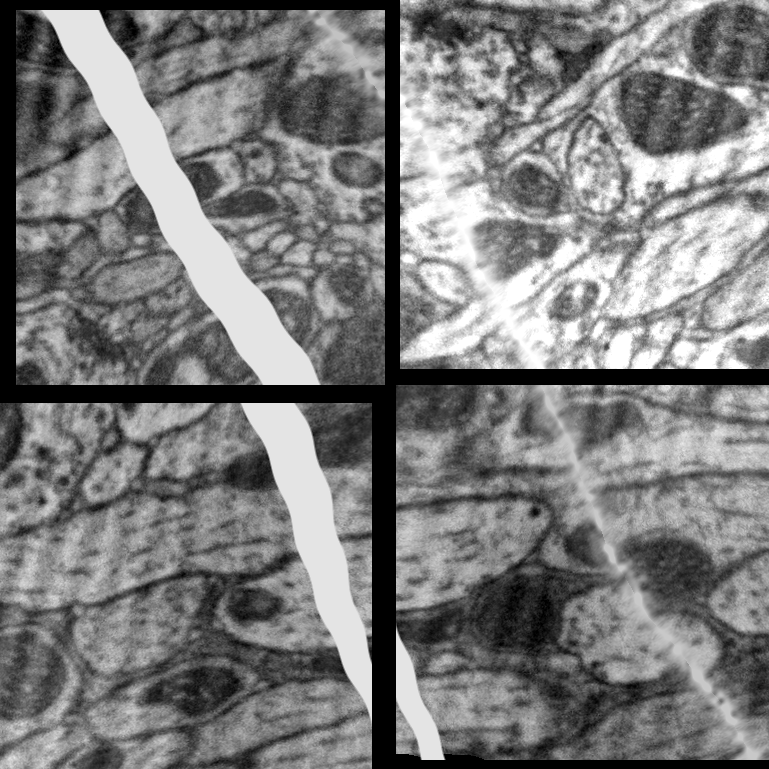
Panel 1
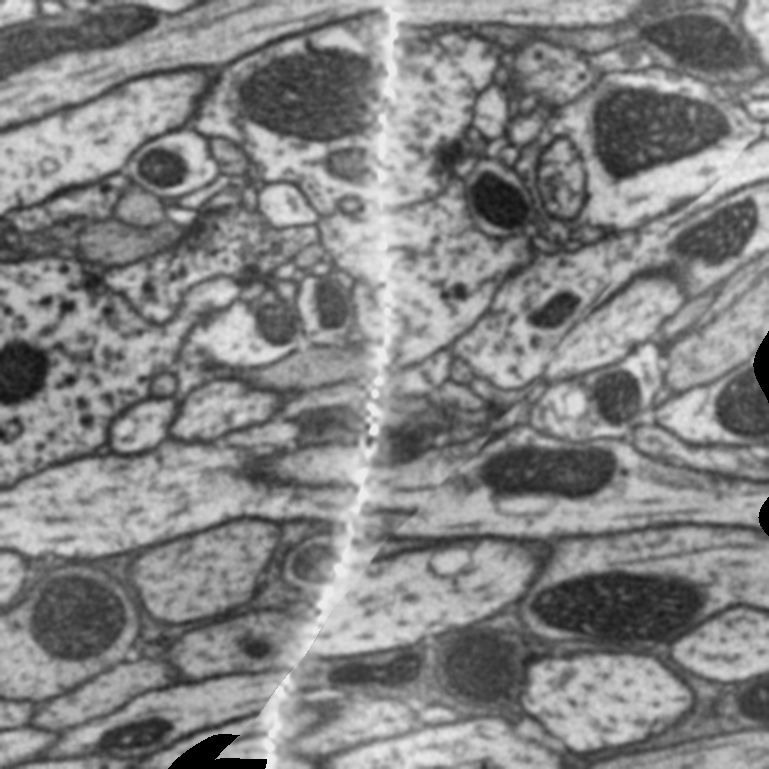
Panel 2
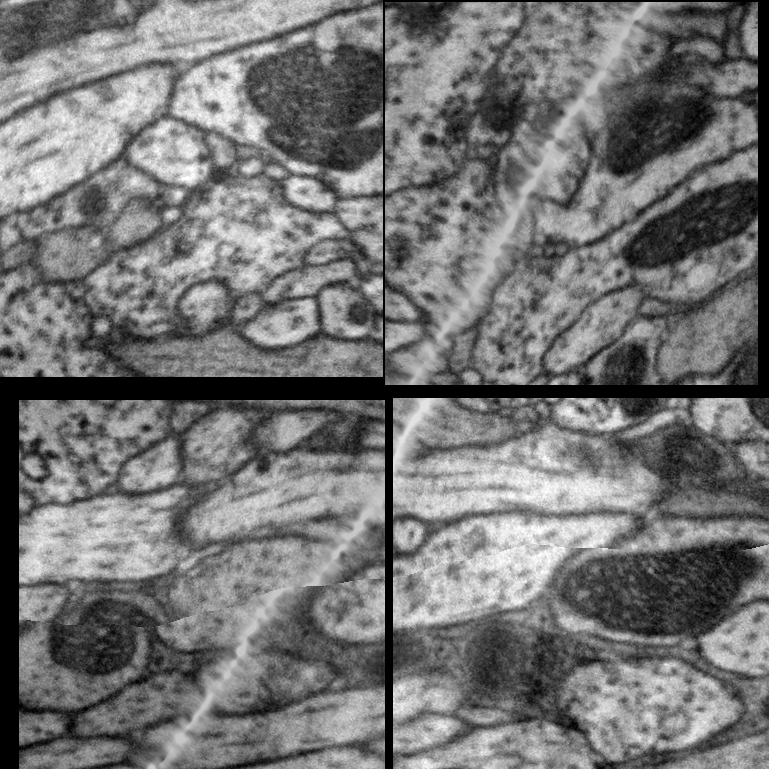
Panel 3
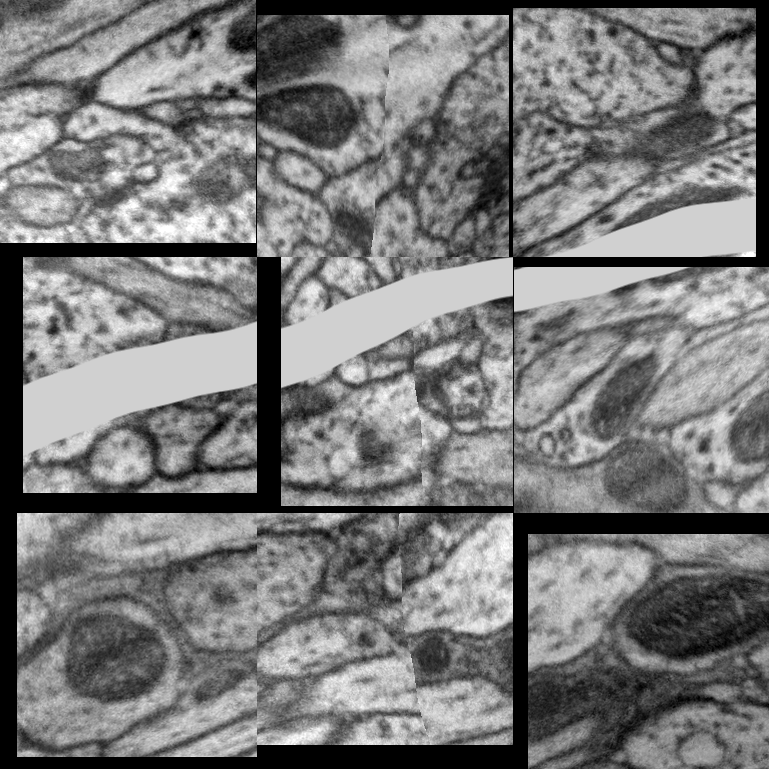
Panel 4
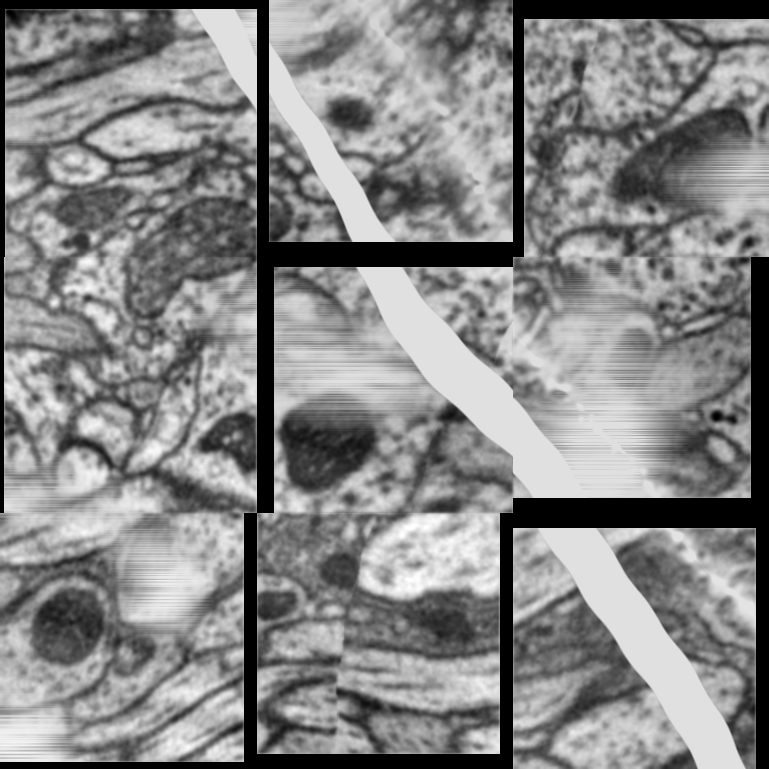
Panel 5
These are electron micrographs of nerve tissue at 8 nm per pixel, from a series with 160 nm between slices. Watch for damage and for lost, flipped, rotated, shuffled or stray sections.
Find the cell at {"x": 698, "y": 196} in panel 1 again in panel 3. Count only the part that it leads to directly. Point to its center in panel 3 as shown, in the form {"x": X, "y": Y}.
{"x": 448, "y": 251}

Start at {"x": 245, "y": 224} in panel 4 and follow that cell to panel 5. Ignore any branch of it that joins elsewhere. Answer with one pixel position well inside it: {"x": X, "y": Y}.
{"x": 172, "y": 271}

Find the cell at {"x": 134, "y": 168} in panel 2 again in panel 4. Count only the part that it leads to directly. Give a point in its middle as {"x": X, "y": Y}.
{"x": 93, "y": 121}

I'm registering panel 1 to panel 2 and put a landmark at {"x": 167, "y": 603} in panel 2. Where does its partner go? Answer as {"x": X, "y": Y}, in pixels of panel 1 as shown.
{"x": 120, "y": 652}

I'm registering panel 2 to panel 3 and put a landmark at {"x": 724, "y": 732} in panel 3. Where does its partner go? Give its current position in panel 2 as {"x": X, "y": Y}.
{"x": 707, "y": 726}

